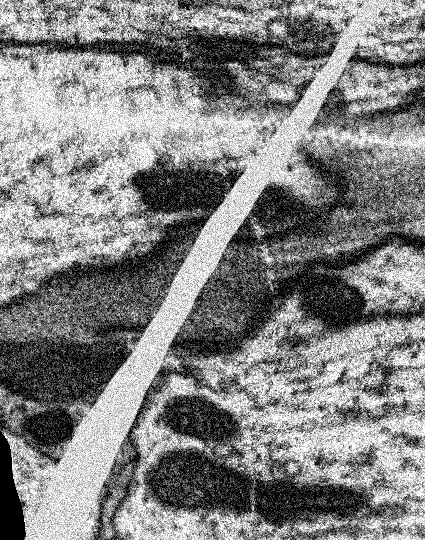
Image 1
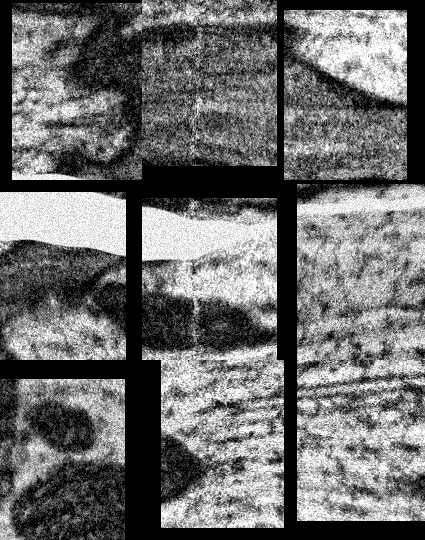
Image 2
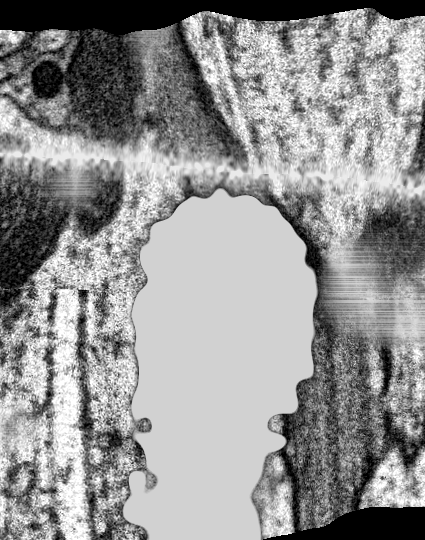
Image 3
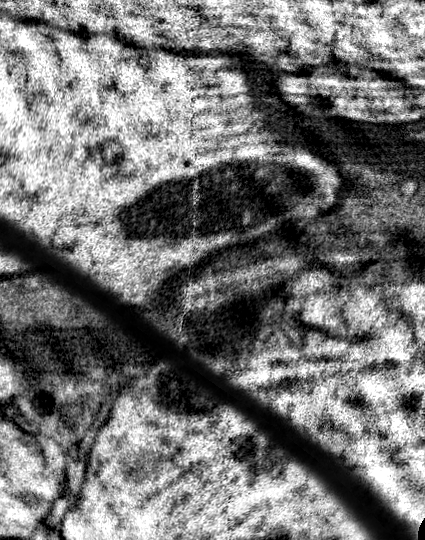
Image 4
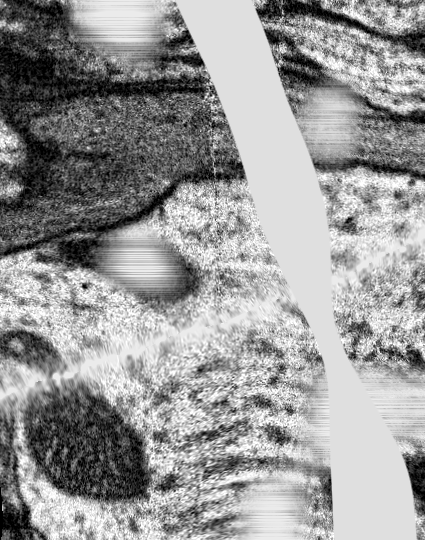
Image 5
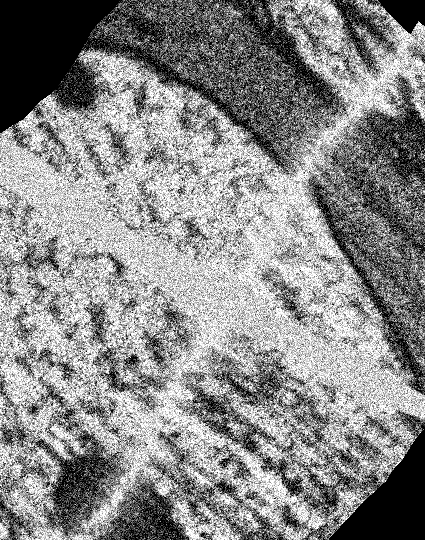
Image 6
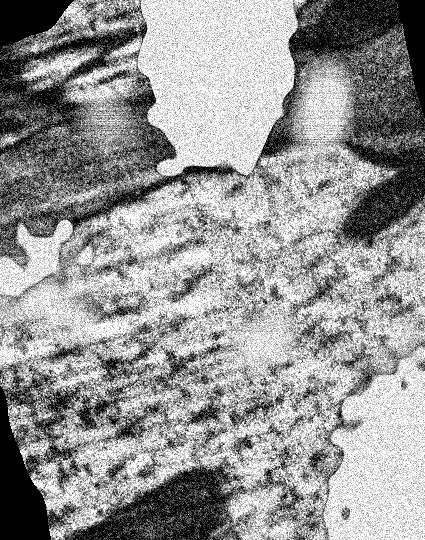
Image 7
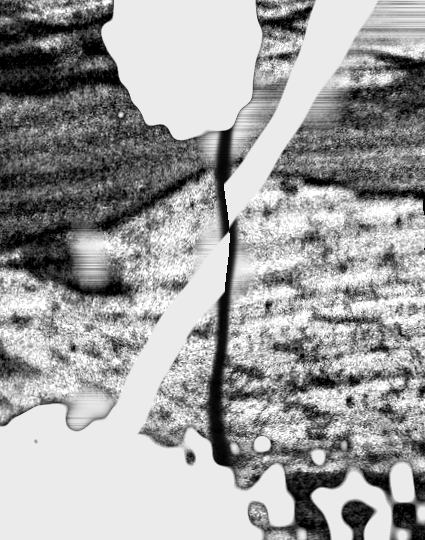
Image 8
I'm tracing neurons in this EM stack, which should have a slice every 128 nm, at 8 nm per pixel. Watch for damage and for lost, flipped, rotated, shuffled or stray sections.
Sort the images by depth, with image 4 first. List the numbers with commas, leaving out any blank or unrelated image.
4, 1, 3, 2, 5, 8, 7, 6

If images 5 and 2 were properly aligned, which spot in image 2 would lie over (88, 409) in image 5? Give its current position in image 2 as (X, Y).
(69, 476)

